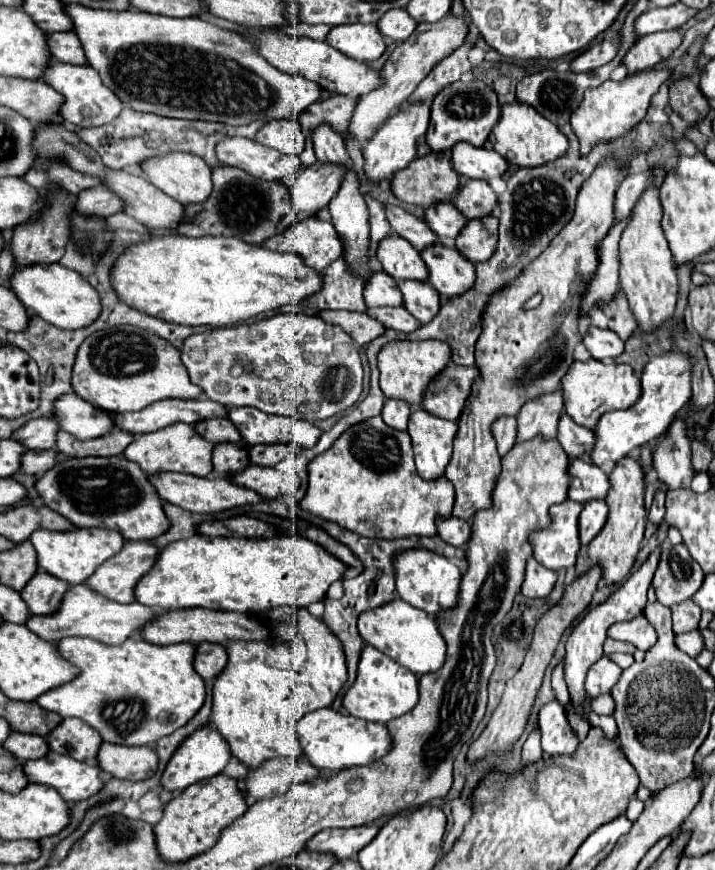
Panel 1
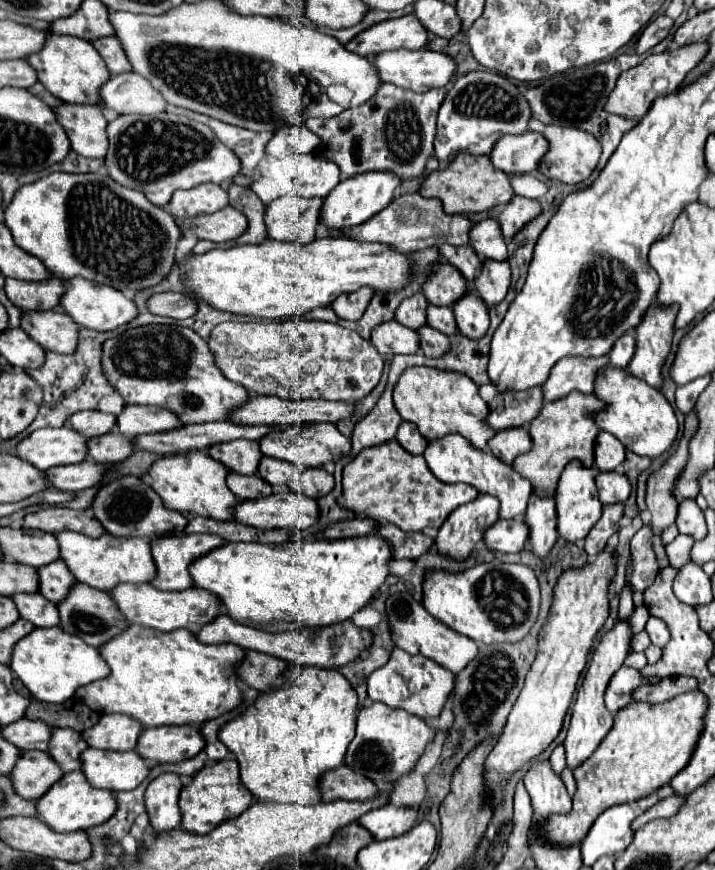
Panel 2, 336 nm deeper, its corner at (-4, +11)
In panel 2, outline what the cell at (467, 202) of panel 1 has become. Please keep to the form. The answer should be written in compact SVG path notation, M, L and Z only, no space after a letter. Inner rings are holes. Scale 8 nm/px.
M514 196L498 218L504 238L510 240L518 230L522 230L522 226L526 226L526 222L532 222L538 214L542 214L542 206L536 200Z

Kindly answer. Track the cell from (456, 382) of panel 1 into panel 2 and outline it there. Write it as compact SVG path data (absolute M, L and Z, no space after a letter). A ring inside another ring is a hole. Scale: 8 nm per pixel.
M536 386L534 390L524 390L524 392L498 394L490 404L488 422L494 430L526 426L538 416L542 404L544 402L542 402L540 386Z

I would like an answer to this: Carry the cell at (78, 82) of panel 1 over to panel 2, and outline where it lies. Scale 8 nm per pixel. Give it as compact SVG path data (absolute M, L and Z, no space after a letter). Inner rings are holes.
M114 74L102 86L102 104L118 114L158 114L166 110L166 100L140 74Z

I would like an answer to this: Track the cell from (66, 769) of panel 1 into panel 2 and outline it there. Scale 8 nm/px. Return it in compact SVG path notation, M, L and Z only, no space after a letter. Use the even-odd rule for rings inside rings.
M88 748L82 754L82 772L94 788L112 792L134 790L150 772L148 762L134 750L110 752Z

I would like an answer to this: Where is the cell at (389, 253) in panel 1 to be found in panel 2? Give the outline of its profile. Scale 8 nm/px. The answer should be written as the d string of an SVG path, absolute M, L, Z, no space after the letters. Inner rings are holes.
M438 264L424 284L424 294L434 306L452 306L470 292L470 284L452 264Z

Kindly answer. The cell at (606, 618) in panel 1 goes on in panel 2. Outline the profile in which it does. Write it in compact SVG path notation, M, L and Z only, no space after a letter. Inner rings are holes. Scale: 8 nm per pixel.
M618 622L600 642L600 646L596 648L596 652L592 654L590 666L584 674L584 682L578 690L576 696L576 704L574 704L574 712L572 712L572 722L570 722L570 730L568 736L564 740L564 748L566 748L566 766L570 770L576 770L586 758L590 758L590 754L598 748L598 744L604 740L604 736L612 730L614 718L612 714L606 710L604 706L604 690L610 682L610 678L614 676L614 672L624 664L624 658L628 654L628 642L630 642L630 626L628 622Z

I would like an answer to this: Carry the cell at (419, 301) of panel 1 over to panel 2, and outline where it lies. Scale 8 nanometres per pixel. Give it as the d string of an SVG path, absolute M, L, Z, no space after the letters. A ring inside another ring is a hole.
M428 306L428 324L446 334L446 336L454 336L456 334L456 320L452 314L452 308L438 308L438 306Z

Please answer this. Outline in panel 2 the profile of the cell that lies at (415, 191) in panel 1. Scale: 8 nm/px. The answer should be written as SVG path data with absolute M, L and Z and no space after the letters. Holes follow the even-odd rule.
M462 152L462 154L456 154L454 162L450 162L448 168L432 172L424 180L420 194L426 198L442 200L446 214L476 214L476 212L486 212L494 206L508 204L514 196L514 190L508 174L494 168L490 158Z

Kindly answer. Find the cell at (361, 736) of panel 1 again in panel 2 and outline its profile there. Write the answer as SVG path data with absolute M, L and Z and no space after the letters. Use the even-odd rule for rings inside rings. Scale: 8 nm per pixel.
M380 702L368 704L358 712L358 730L346 752L346 766L364 774L372 782L396 782L400 776L410 774L416 768L434 736L436 730L432 726L402 708L390 708Z

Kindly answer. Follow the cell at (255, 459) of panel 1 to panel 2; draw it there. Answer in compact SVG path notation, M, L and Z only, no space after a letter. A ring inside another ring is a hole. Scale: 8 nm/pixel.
M264 456L260 460L258 474L270 486L288 486L300 474L300 470L290 462L282 462L282 460L274 460L274 458Z

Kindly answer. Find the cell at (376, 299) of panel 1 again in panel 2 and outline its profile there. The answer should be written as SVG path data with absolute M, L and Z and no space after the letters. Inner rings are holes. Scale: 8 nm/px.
M422 292L414 294L412 298L406 298L398 310L396 310L396 320L412 330L418 330L422 326L426 326L426 308L428 308L428 300Z

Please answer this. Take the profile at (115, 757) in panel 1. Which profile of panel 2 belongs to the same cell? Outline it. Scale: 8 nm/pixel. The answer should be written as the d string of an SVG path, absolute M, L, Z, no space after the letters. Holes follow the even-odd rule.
M156 726L146 728L136 744L136 752L148 762L182 762L196 756L204 746L198 726Z

